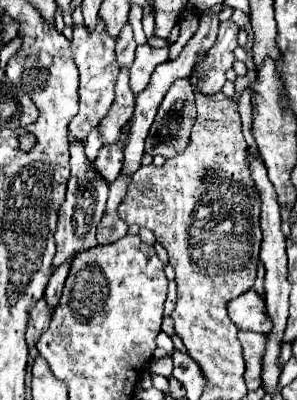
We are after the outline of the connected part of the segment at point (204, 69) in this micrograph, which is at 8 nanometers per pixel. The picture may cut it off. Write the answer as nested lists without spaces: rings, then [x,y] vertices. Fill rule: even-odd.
[[[232,18],[220,24],[216,44],[206,52],[204,60],[194,68],[194,74],[190,76],[194,90],[202,92],[204,96],[222,92],[222,86],[226,84],[226,72],[236,62],[234,50],[238,48],[238,32],[240,28],[232,22]]]

